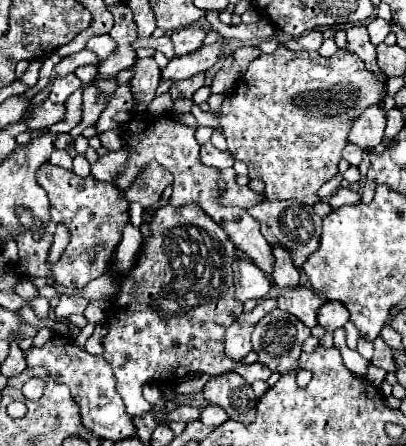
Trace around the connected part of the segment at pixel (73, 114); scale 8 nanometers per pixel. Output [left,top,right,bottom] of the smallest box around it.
[47,89,82,134]

